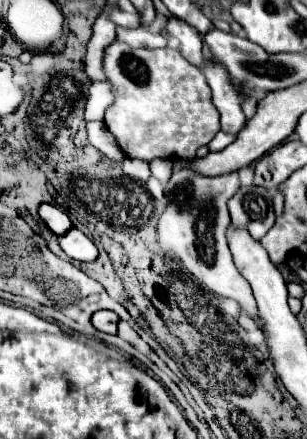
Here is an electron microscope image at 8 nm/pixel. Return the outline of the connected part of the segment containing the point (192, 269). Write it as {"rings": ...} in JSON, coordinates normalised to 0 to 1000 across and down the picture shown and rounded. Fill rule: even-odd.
{"rings":[[[583,387],[557,396],[557,410],[537,428],[550,469],[511,510],[511,528],[518,528],[518,556],[531,579],[577,588],[596,601],[596,610],[609,610],[609,620],[668,661],[772,683],[779,697],[818,711],[831,733],[850,743],[850,724],[837,720],[837,692],[818,670],[818,656],[759,606],[759,588],[733,542],[733,528],[746,519],[739,456],[779,433],[779,424],[785,415],[772,392],[700,401],[700,405],[668,405],[629,387]]]}

